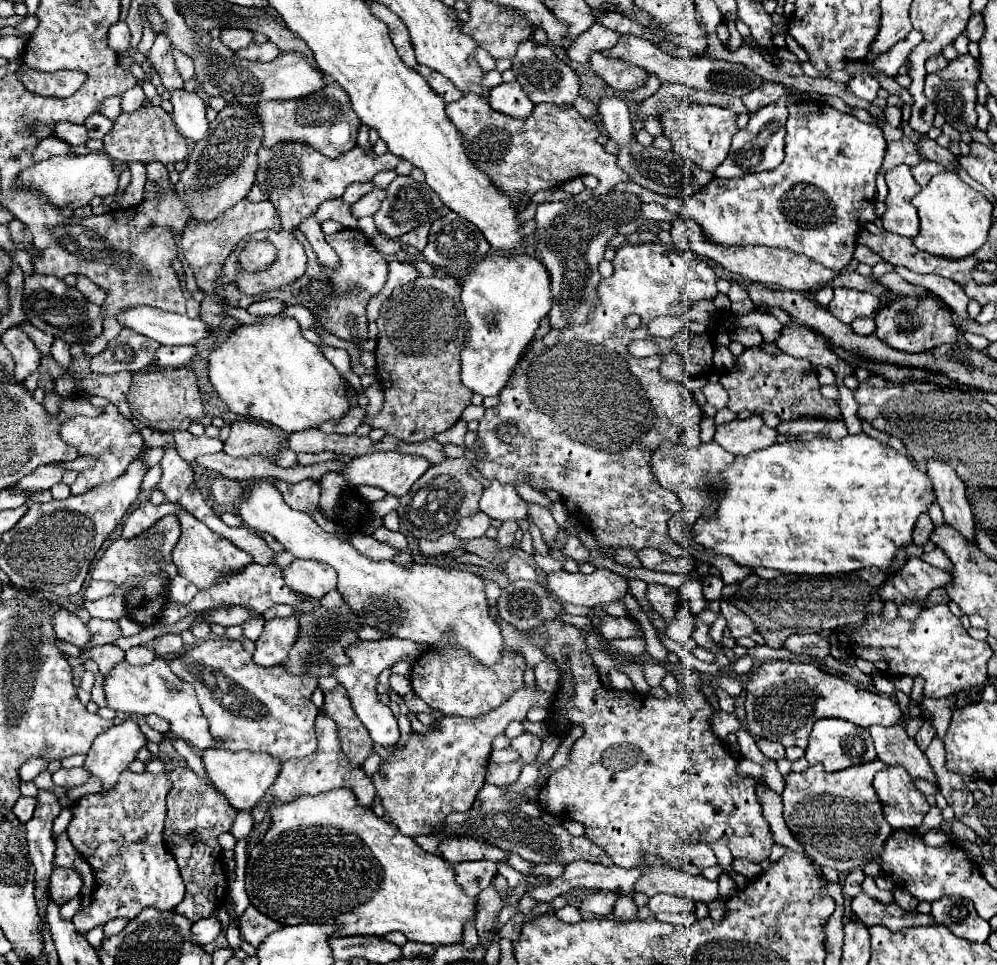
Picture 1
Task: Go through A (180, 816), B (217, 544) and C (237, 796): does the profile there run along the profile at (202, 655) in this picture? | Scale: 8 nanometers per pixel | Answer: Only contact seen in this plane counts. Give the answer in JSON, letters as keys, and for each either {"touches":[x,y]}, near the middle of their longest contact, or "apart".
{"A":"apart","B":"apart","C":{"touches":[249,751]}}

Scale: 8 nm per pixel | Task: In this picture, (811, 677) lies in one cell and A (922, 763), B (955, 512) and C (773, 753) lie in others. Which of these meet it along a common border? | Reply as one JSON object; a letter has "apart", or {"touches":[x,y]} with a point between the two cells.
{"A":{"touches":[884,726]},"B":"apart","C":{"touches":[773,739]}}

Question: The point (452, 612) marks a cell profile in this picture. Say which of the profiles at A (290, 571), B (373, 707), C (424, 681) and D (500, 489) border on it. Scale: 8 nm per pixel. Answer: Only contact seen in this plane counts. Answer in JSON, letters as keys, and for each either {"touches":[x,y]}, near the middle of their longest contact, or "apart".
{"A":{"touches":[322,562]},"B":{"touches":[402,638]},"C":{"touches":[466,650]},"D":"apart"}

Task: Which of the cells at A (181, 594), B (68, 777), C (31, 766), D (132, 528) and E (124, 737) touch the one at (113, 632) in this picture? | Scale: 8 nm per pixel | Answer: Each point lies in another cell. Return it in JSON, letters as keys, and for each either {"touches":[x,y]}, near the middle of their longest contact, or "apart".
{"A":"apart","B":"apart","C":"apart","D":"apart","E":"apart"}

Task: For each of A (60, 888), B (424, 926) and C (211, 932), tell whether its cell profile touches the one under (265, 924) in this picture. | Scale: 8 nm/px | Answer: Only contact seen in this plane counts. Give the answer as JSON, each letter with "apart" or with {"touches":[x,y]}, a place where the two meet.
{"A":"apart","B":{"touches":[266,915]},"C":"apart"}

